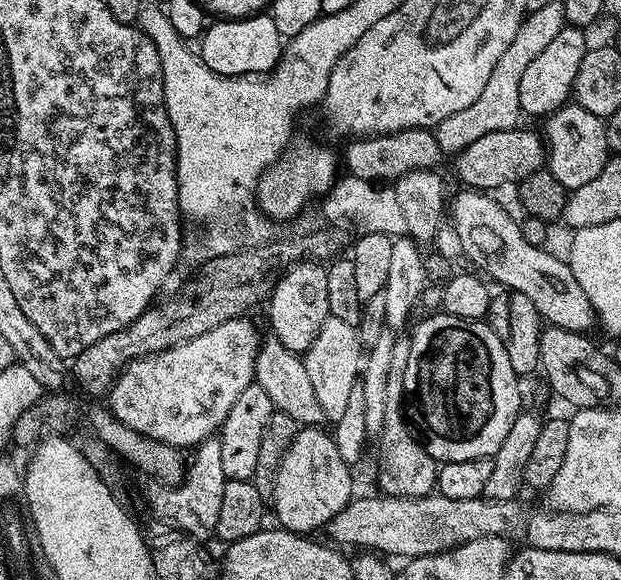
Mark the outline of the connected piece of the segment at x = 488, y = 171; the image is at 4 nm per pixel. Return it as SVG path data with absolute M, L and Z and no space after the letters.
M522 128L492 131L488 135L480 135L476 143L468 143L468 147L464 147L461 153L453 158L454 169L463 181L462 185L479 191L494 191L492 189L502 189L505 185L514 187L537 169L543 168L548 157L543 138L539 134L537 137L530 129Z

